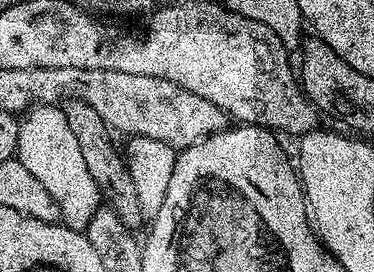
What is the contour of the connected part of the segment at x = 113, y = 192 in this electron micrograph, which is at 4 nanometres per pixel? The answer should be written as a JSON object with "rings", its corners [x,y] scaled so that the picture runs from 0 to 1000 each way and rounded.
{"rings":[[[174,364],[166,404],[176,460],[187,460],[187,478],[209,518],[209,551],[230,592],[230,625],[238,629],[241,651],[251,651],[251,680],[262,680],[275,743],[299,761],[305,783],[316,783],[316,798],[337,831],[372,838],[372,820],[390,801],[390,779],[374,757],[374,713],[369,695],[358,695],[358,651],[348,651],[334,574],[299,515],[299,471],[283,460],[283,445],[273,445],[273,430],[262,430],[262,415],[241,386],[230,386],[230,371]]]}

